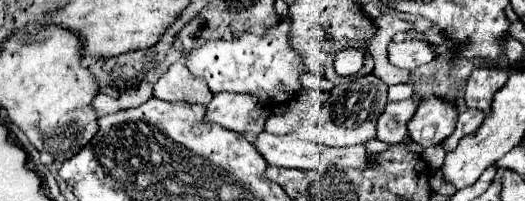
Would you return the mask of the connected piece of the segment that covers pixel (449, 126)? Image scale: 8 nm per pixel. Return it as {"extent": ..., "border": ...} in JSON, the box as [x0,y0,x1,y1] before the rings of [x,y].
{"extent":[408,96,458,148],"border":[[[430,96],[420,102],[416,114],[408,122],[410,138],[422,148],[436,146],[454,132],[456,118],[458,110],[454,104],[438,96]]]}

